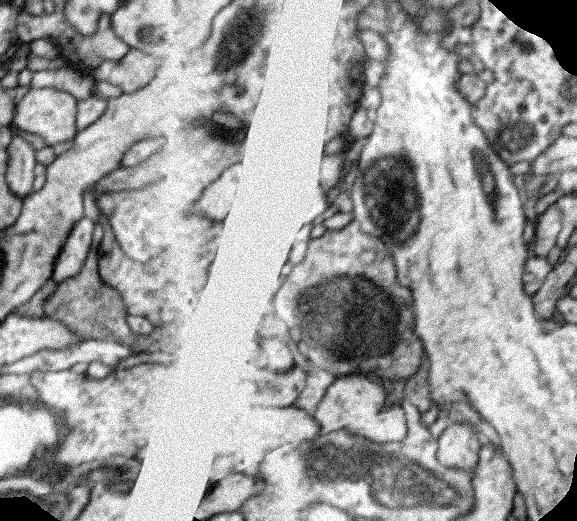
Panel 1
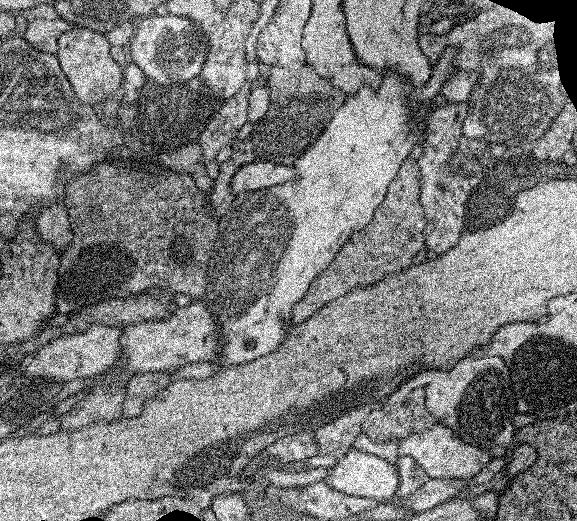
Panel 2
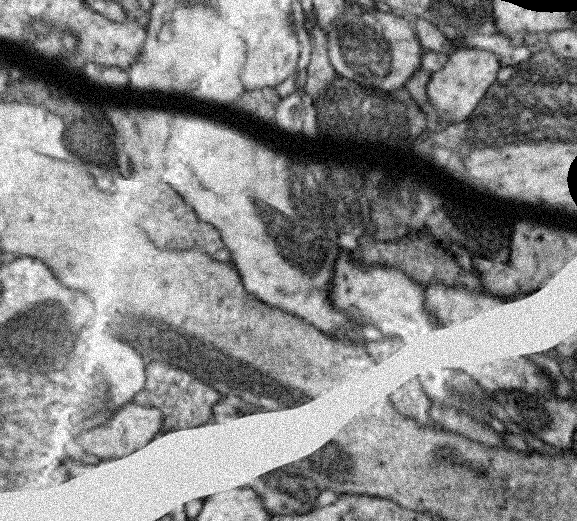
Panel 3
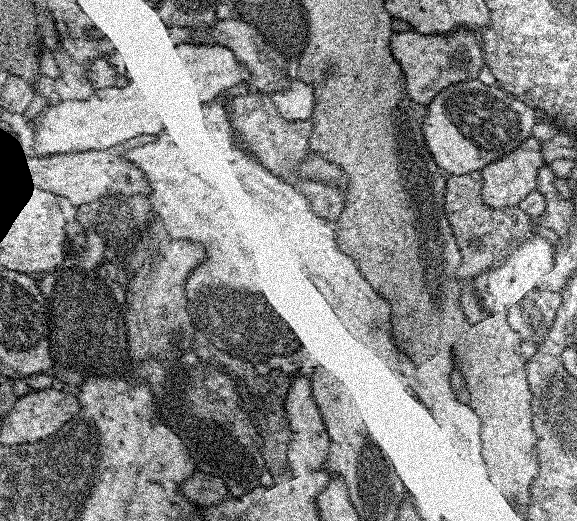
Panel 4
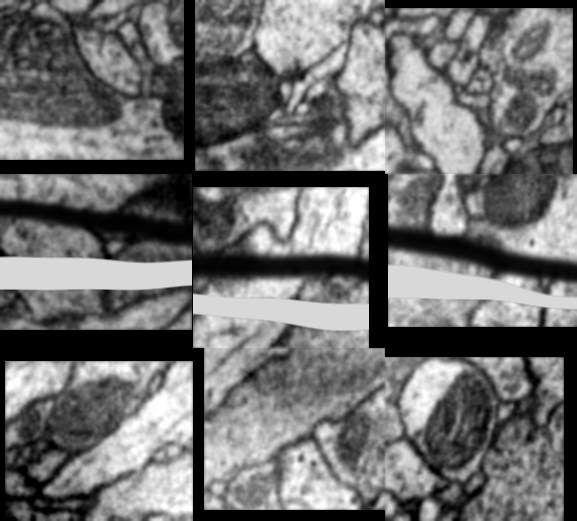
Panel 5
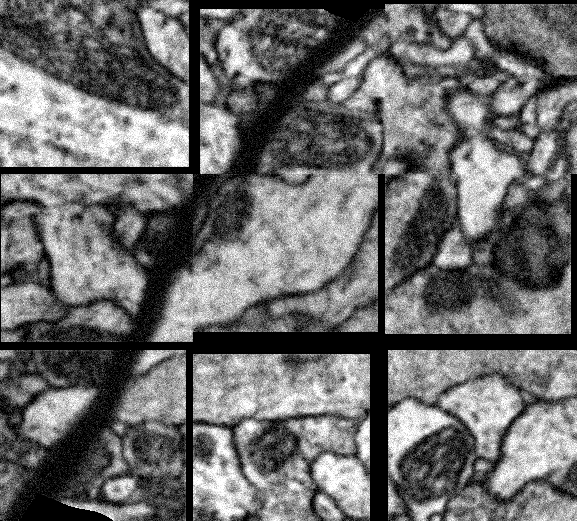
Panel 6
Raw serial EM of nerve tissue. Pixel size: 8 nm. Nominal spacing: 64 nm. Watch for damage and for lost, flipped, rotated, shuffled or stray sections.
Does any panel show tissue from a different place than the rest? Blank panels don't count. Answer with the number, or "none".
1

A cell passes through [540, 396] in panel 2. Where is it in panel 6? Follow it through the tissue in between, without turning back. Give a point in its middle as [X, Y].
[488, 406]

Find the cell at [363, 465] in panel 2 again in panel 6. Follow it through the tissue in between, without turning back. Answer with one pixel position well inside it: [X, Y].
[208, 482]

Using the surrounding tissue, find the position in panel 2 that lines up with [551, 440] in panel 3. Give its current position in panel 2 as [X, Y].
[0, 433]

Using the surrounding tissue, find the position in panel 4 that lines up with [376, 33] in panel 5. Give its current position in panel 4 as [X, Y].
[48, 159]

